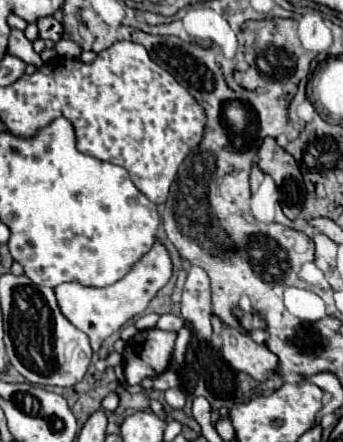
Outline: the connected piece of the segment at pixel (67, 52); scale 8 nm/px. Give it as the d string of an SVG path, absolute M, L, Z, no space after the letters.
M62 38L62 40L56 42L54 48L56 48L56 52L58 52L60 56L64 56L64 58L76 58L76 60L78 60L80 54L82 54L82 48L80 48L74 40L64 40L64 38Z

